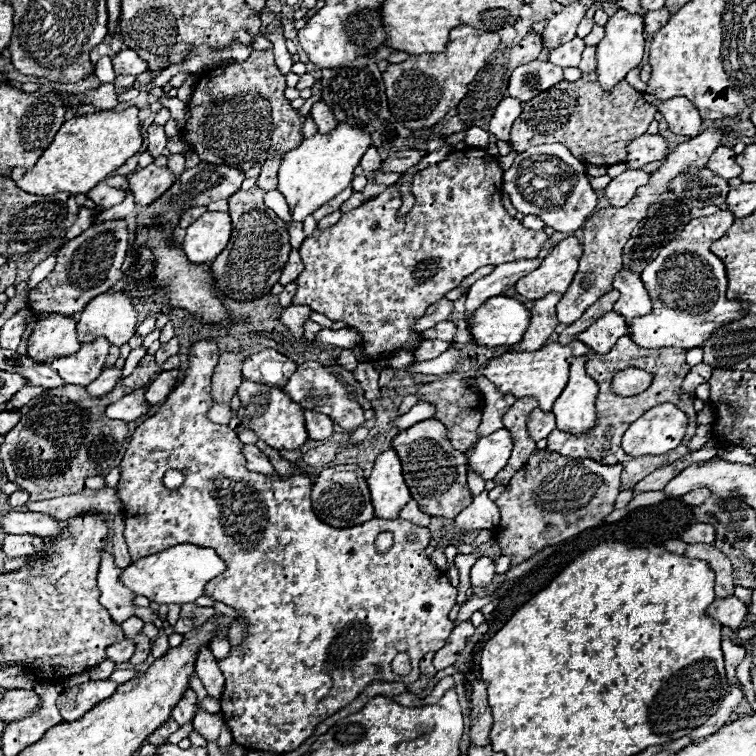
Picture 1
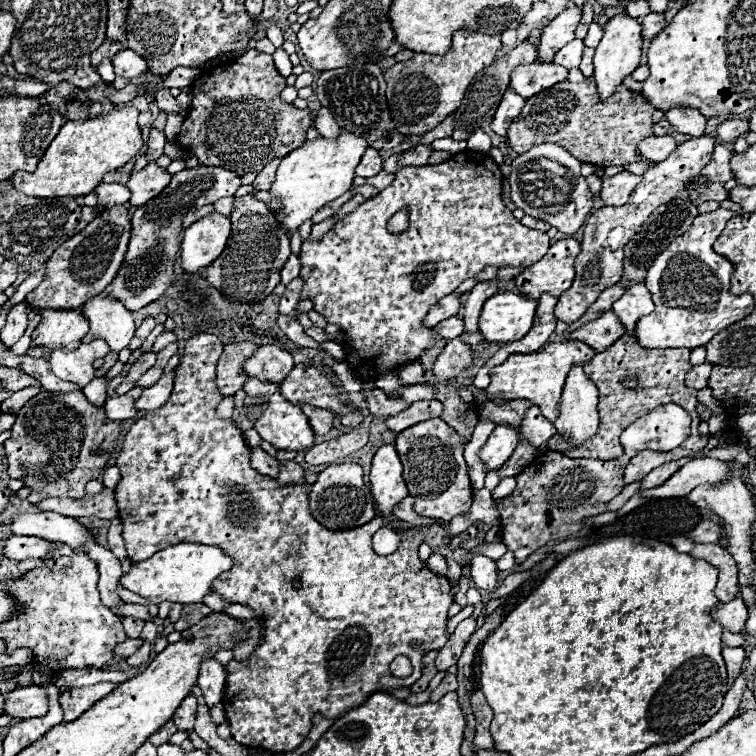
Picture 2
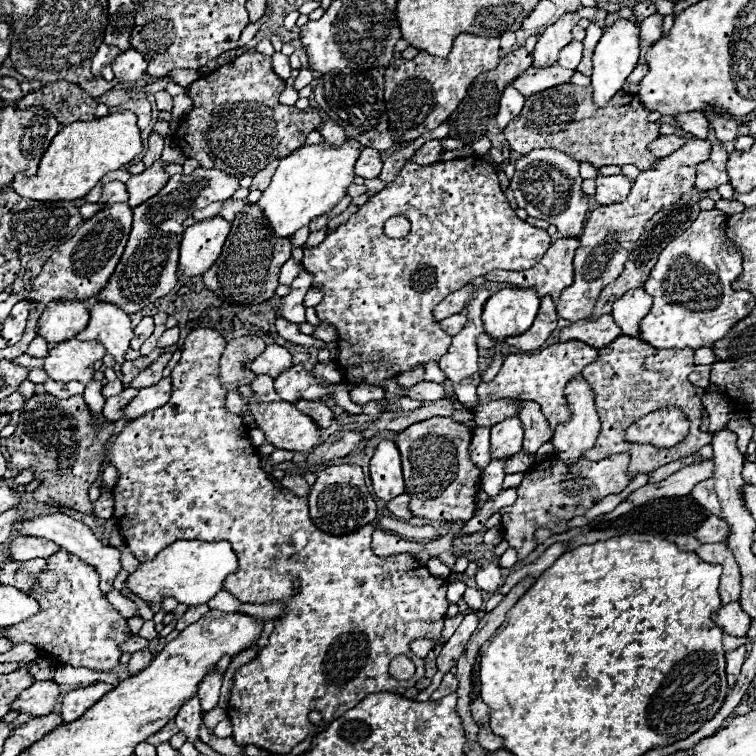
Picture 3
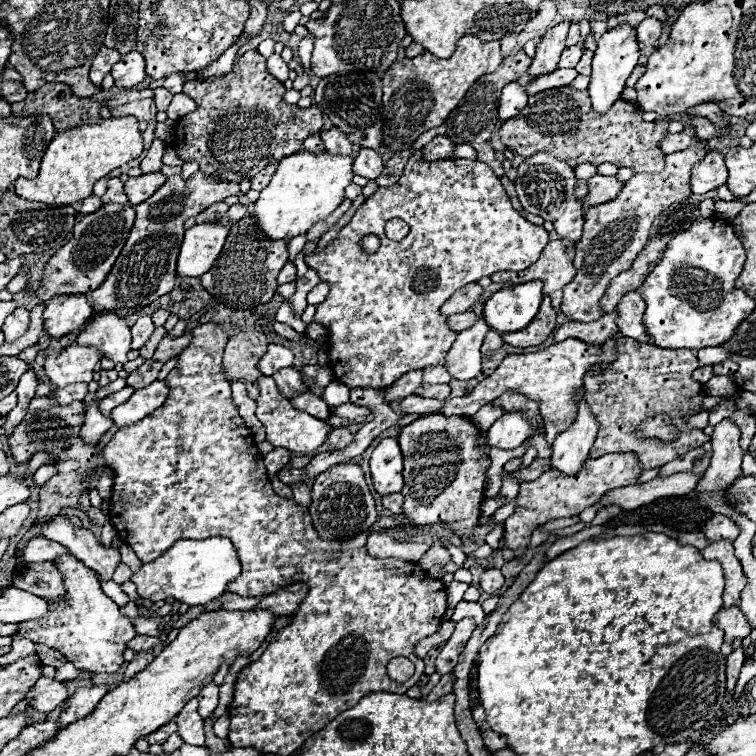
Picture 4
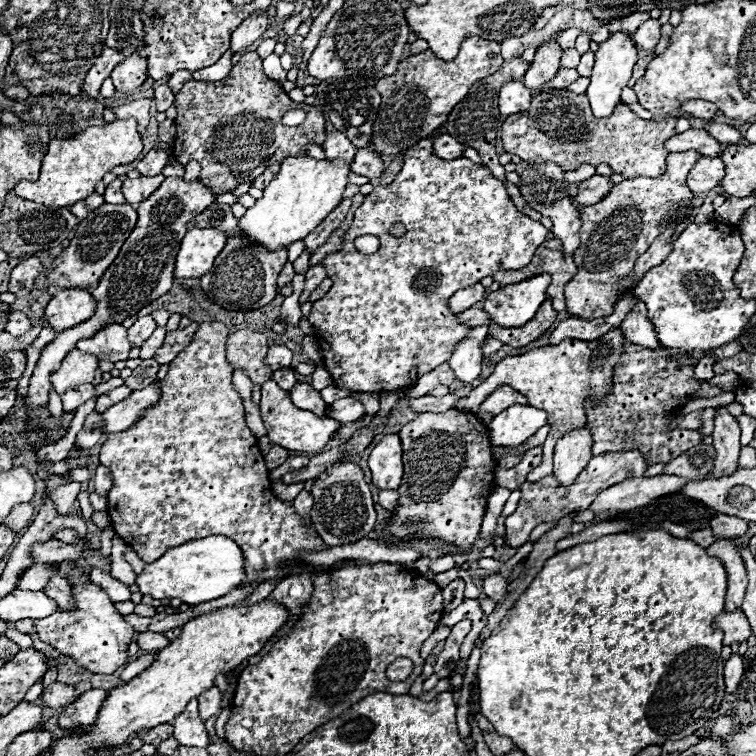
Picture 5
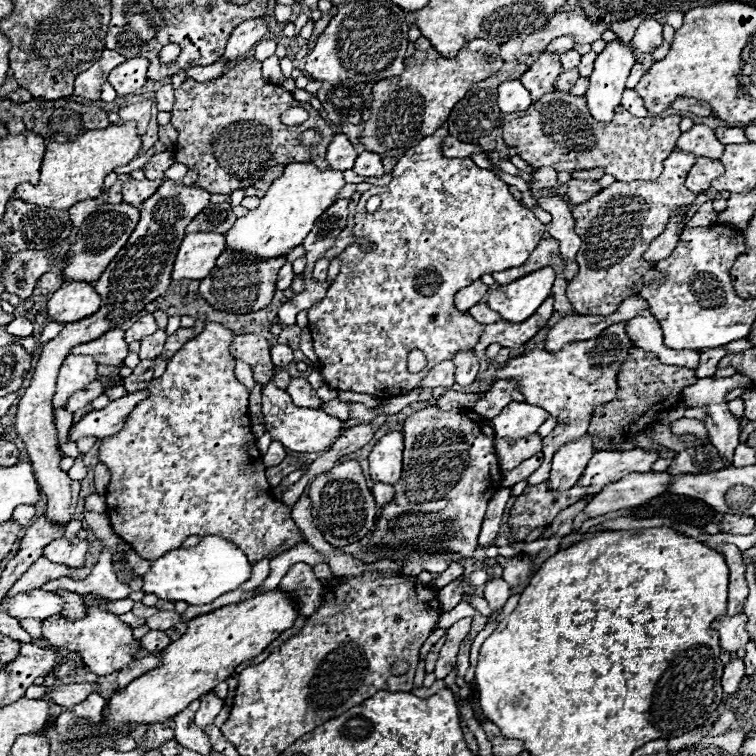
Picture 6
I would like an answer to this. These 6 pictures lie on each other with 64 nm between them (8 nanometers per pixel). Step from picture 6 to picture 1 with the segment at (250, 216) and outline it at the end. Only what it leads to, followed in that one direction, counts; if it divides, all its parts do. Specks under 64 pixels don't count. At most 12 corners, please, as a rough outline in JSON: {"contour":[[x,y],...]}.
{"contour":[[338,124],[284,154],[292,222],[346,190],[370,134]]}

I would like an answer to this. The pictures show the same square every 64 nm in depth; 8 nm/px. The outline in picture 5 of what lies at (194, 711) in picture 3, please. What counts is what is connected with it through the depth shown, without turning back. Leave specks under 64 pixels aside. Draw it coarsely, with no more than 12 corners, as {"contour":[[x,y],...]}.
{"contour":[[198,700],[174,720],[180,746],[208,748],[204,722],[196,718]]}

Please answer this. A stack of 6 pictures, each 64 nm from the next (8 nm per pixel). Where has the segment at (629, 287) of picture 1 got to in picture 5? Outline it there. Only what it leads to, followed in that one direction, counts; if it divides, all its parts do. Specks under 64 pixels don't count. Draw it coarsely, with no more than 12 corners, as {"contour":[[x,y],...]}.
{"contour":[[644,302],[620,328],[632,344],[664,350]]}

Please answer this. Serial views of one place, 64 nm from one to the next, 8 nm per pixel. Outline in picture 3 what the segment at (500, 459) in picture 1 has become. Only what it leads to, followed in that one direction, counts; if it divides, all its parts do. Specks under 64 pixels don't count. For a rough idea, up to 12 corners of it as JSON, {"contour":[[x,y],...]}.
{"contour":[[506,418],[490,432],[492,458],[520,452],[520,418]]}

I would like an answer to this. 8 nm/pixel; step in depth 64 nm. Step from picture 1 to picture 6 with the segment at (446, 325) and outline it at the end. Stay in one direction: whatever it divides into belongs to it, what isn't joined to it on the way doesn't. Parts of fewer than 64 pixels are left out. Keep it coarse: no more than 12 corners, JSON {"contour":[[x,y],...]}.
{"contour":[[486,302],[472,306],[470,312],[478,322],[494,324],[500,320]]}

